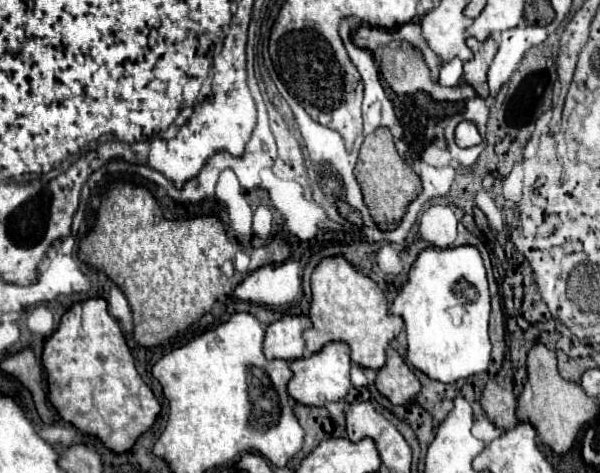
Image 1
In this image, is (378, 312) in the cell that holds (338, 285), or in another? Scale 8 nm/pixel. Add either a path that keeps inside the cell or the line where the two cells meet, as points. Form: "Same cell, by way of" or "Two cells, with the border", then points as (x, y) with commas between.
Same cell, by way of (351, 299)

